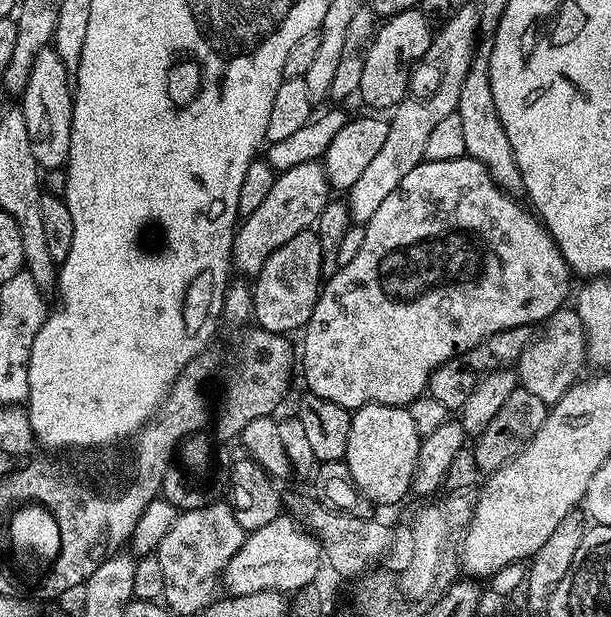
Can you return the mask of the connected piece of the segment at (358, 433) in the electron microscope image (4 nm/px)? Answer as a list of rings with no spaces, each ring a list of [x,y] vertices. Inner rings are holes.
[[[370,403],[355,410],[349,425],[349,445],[345,462],[349,465],[349,473],[353,473],[353,481],[357,481],[361,493],[370,499],[372,504],[399,503],[411,495],[411,482],[417,465],[420,440],[419,430],[417,425],[413,425],[413,417],[407,407]]]

